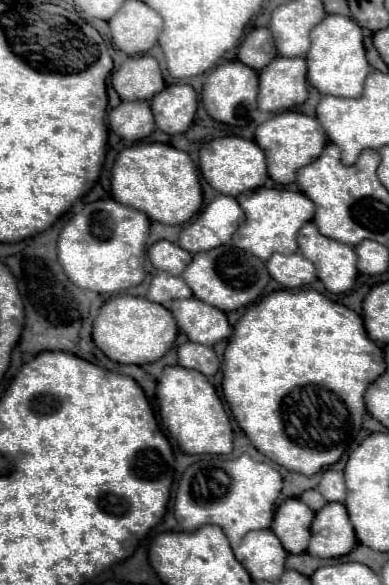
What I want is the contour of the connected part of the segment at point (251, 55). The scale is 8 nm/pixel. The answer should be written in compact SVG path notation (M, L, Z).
M254 27L238 47L238 61L254 67L256 71L264 69L276 55L274 37L266 27Z

